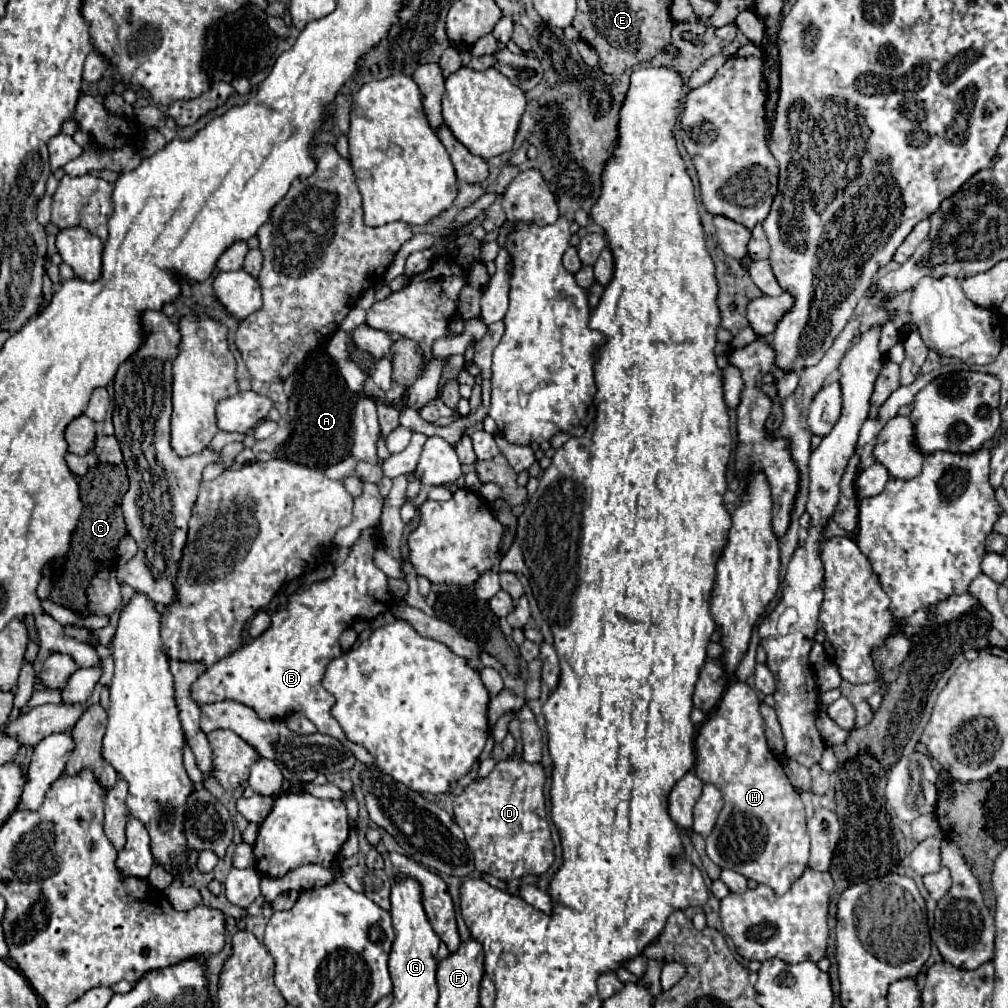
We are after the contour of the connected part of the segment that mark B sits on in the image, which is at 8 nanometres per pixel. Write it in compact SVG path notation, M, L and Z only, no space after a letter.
M364 530L360 534L358 542L350 550L348 560L336 568L332 578L316 582L310 590L290 596L288 608L272 616L272 626L262 636L250 640L242 650L206 668L192 686L192 698L200 706L216 700L236 700L250 706L262 720L282 720L290 710L302 712L310 722L316 724L318 732L338 738L340 742L348 744L362 764L378 768L372 754L368 754L364 746L356 746L346 740L340 724L330 714L334 696L322 686L326 664L340 654L338 636L350 624L354 624L354 618L372 620L378 614L388 612L392 604L386 574L372 562L372 552L376 548L376 544L370 540L372 532L374 530Z

